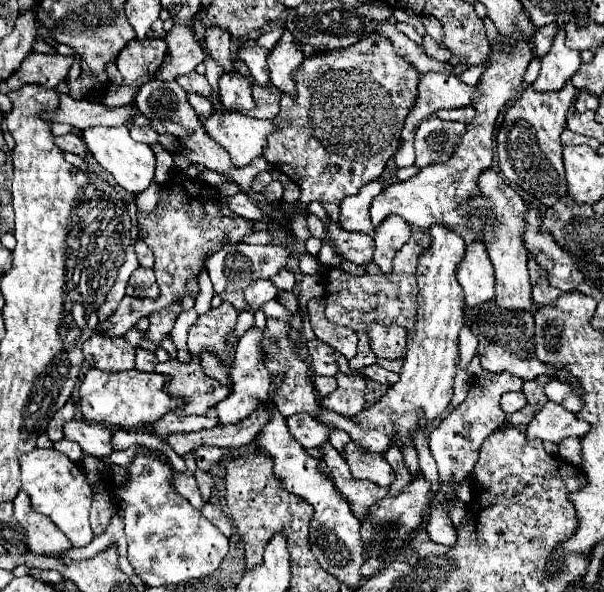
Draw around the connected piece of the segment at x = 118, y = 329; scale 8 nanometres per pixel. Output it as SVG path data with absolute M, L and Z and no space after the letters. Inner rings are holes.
M174 173L172 179L166 185L162 185L162 195L160 195L156 209L150 215L138 213L140 237L154 251L153 269L162 295L154 301L124 297L120 301L118 309L106 321L98 323L96 331L104 331L106 335L124 335L128 329L132 329L136 325L138 319L148 317L150 313L168 307L176 299L182 299L186 295L188 277L198 279L198 273L204 267L208 249L216 251L216 247L222 245L224 235L228 235L232 243L240 243L240 239L244 235L250 235L252 229L250 229L248 219L242 219L236 215L224 217L220 213L220 205L226 205L226 203L228 203L228 197L218 193L216 187L210 187L200 179L192 181L186 175Z

